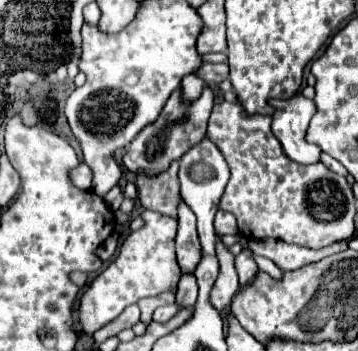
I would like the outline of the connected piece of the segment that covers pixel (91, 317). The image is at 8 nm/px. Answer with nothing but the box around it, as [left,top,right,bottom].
[77,210,181,334]

